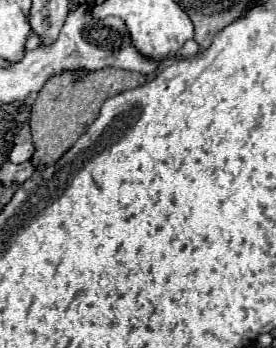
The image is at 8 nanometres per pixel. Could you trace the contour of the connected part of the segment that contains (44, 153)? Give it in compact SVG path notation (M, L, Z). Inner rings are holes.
M117 67L91 71L85 77L79 77L75 71L61 71L59 75L47 79L35 103L31 105L29 125L31 125L33 145L35 145L35 153L31 161L35 169L45 169L47 165L53 165L63 153L67 153L75 145L75 141L83 135L83 131L87 131L87 127L97 119L99 109L107 97L113 97L127 89L135 89L143 83L145 77L141 73L133 73Z

